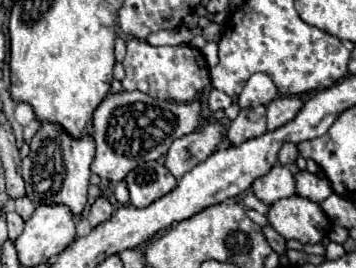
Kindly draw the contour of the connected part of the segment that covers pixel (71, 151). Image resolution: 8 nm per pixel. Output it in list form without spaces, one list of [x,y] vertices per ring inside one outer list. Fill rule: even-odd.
[[[43,122],[41,128],[31,138],[31,152],[23,158],[23,180],[27,182],[27,198],[35,204],[65,204],[71,212],[79,214],[87,204],[89,186],[89,164],[95,156],[93,130],[89,128],[83,136],[69,136],[59,124]]]

